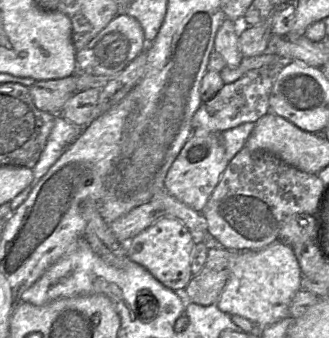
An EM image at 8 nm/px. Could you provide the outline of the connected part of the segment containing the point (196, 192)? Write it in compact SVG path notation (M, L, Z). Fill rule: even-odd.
M204 130L192 133L170 166L164 181L164 189L171 196L197 212L201 212L205 207L229 163L219 134Z

